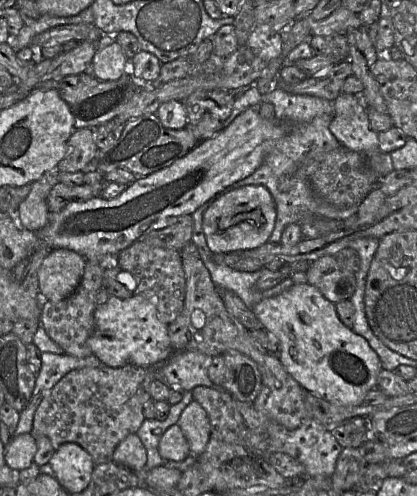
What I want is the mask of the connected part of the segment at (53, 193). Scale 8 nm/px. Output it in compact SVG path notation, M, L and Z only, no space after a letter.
M104 180L94 185L70 186L58 181L48 194L48 209L50 213L55 213L71 202L84 202L99 197L107 183Z

